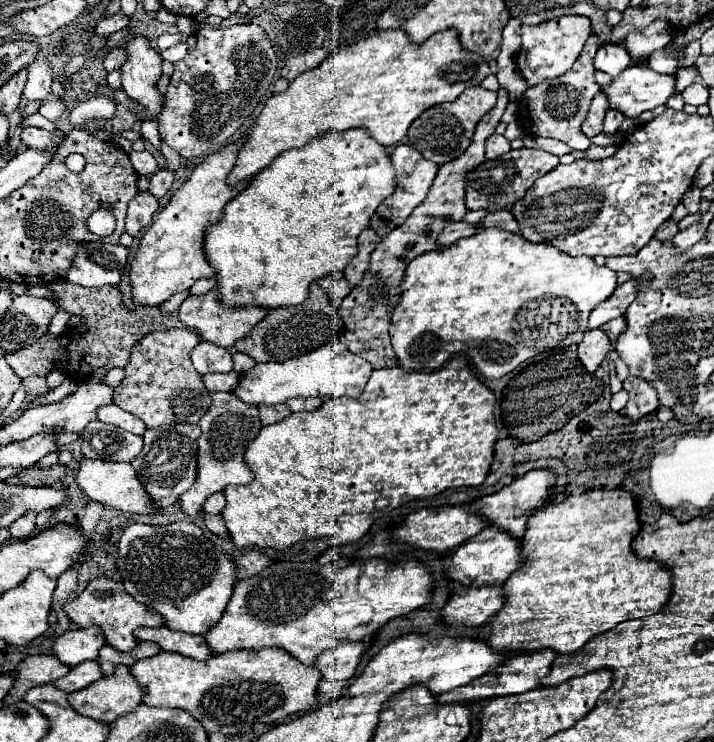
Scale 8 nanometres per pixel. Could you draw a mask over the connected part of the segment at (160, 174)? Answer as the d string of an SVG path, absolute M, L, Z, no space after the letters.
M159 169L149 181L149 193L155 199L163 199L165 193L171 189L171 183L173 183L173 173L167 169Z

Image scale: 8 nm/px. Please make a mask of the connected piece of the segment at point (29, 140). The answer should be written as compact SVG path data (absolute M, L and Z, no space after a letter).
M25 127L21 131L21 141L27 145L27 147L35 147L35 149L45 149L51 145L51 139L57 137L55 133L49 133L49 131L43 131L43 129L37 129L37 127Z

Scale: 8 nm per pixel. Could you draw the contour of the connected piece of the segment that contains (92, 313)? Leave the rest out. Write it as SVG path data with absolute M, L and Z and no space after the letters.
M69 281L49 283L49 289L57 297L57 307L71 311L81 319L81 325L75 329L67 329L63 335L45 335L37 343L27 349L7 353L5 359L17 377L45 377L51 369L61 369L69 375L69 379L85 381L93 375L95 369L113 369L125 367L129 361L129 353L133 345L151 331L163 331L173 327L185 327L177 319L177 311L163 313L159 307L141 307L141 305L125 305L123 293L117 287L93 287L85 289L81 285L73 285Z

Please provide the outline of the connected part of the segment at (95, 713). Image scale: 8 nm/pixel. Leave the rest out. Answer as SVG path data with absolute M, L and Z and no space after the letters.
M121 665L111 677L101 677L97 683L71 693L67 701L83 717L113 723L117 717L141 705L141 697L143 689L129 673L129 667Z

